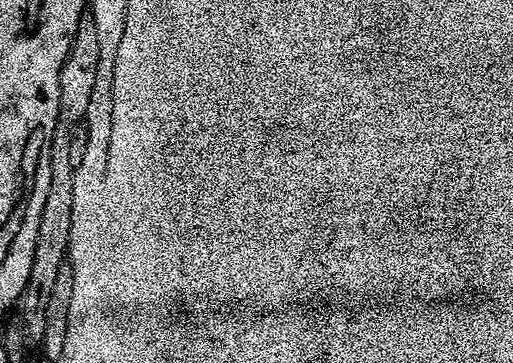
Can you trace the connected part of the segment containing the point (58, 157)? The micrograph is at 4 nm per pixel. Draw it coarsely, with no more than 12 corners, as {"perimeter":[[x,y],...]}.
{"perimeter":[[85,22],[61,68],[45,205],[17,303],[30,345],[65,264],[77,210],[73,128],[85,119],[101,42]]}

